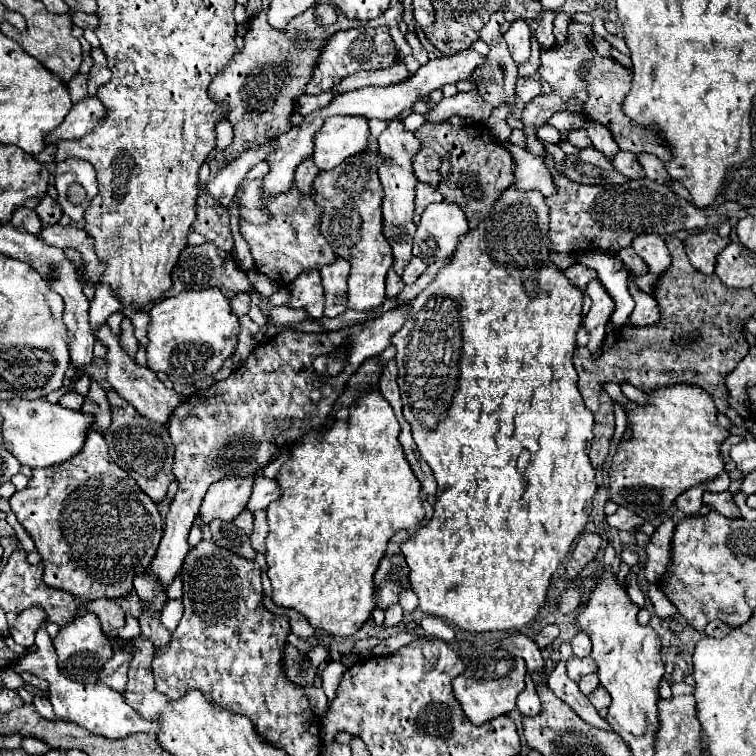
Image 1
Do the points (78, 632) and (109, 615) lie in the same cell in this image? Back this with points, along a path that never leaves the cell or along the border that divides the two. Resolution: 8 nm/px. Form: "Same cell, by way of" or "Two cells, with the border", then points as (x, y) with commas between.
Two cells, with the border (84, 610), (93, 612), (98, 616), (102, 630), (113, 644)

